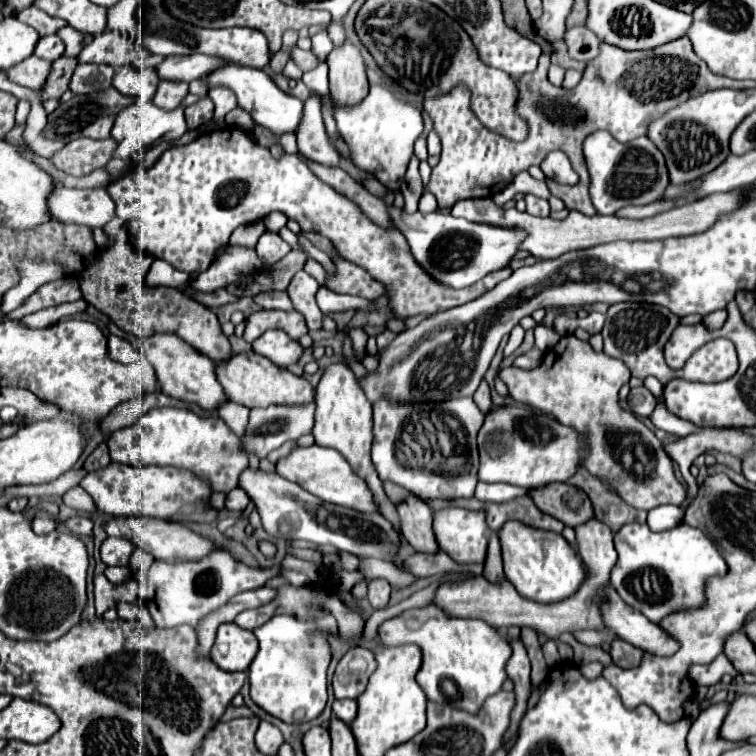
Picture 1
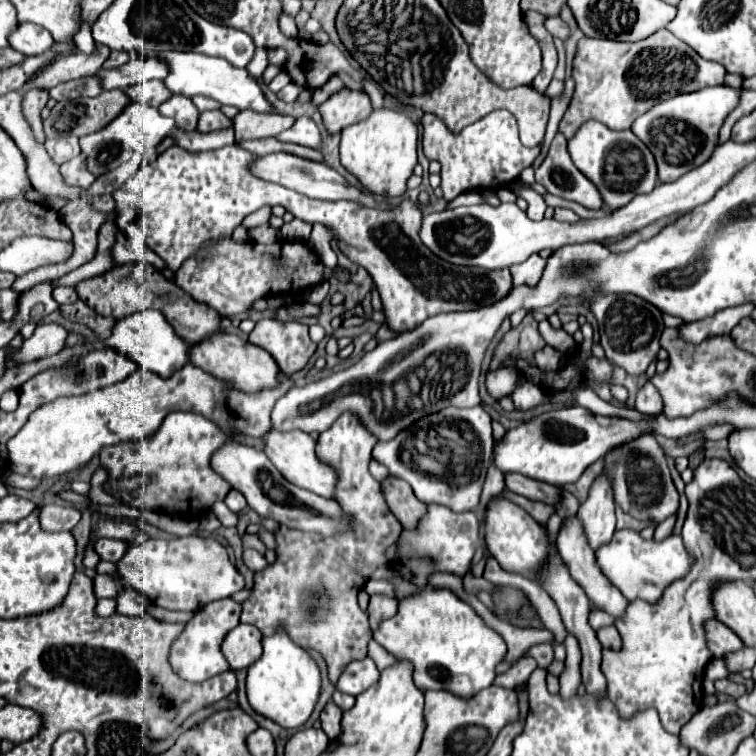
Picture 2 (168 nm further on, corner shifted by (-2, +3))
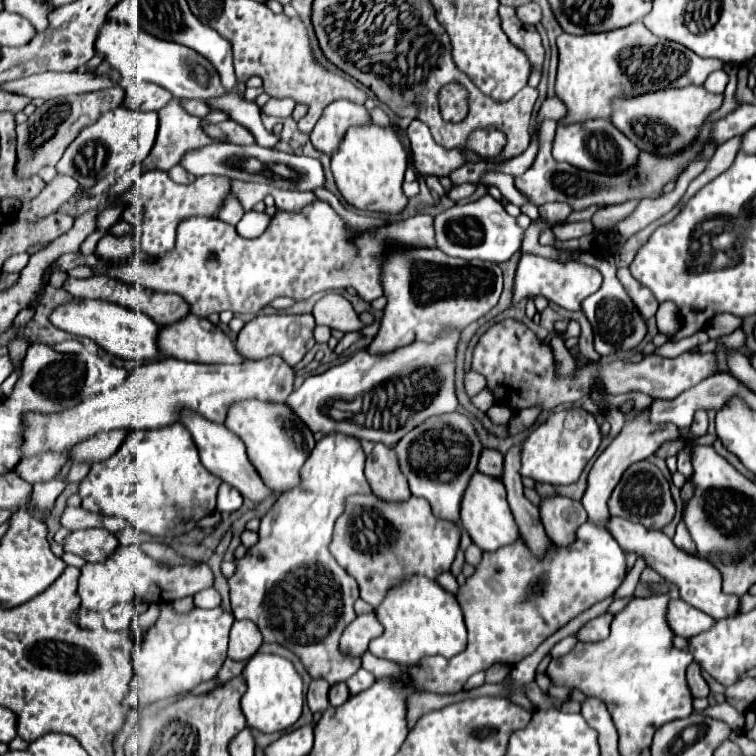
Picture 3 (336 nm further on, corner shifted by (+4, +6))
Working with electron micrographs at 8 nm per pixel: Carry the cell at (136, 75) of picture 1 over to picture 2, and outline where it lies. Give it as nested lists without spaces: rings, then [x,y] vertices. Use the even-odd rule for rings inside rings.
[[[150,81],[150,83],[140,83],[140,85],[128,87],[126,95],[132,101],[146,103],[146,105],[152,105],[152,107],[160,107],[160,103],[170,99],[172,93],[166,89],[166,85],[162,81]]]

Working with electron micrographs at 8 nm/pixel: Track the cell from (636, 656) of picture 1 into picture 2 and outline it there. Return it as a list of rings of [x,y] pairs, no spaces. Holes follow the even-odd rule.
[[[614,625],[598,629],[598,631],[596,631],[596,637],[598,637],[598,641],[600,641],[600,645],[602,645],[604,649],[614,649],[614,651],[618,651],[618,647],[622,645],[622,643],[620,643],[620,635],[618,635],[618,629],[616,629]]]

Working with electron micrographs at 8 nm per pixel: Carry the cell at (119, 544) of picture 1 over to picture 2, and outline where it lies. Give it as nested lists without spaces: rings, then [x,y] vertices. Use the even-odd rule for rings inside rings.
[[[96,539],[94,543],[94,551],[100,555],[100,559],[110,563],[116,563],[118,559],[122,559],[126,549],[128,549],[128,543],[118,539]]]

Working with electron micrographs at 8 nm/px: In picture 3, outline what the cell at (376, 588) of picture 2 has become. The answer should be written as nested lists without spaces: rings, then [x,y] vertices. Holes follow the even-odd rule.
[[[374,494],[346,500],[346,510],[336,522],[330,544],[332,556],[358,580],[360,598],[372,608],[378,608],[384,594],[410,576],[424,574],[434,580],[438,574],[450,572],[458,548],[458,524],[436,518],[424,498],[412,496],[406,502],[384,502]]]

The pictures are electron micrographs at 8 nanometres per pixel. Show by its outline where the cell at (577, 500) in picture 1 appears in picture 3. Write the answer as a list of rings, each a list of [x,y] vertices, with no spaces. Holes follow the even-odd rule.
[[[484,448],[480,462],[478,462],[478,472],[486,474],[486,476],[494,476],[494,478],[502,478],[502,466],[504,466],[504,456],[498,450],[490,450]]]

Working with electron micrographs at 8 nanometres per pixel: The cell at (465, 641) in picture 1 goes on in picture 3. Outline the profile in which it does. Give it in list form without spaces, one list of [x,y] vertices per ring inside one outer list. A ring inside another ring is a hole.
[[[412,576],[400,586],[392,588],[384,602],[376,608],[384,634],[370,642],[370,652],[378,658],[392,660],[402,668],[418,666],[424,656],[454,656],[456,640],[466,640],[466,626],[456,596],[440,588],[436,580]]]

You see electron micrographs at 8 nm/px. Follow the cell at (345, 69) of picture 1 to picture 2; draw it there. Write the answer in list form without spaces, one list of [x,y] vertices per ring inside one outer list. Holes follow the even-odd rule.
[[[342,89],[328,97],[320,107],[324,127],[330,135],[340,133],[344,127],[366,119],[372,113],[370,97],[354,89]]]

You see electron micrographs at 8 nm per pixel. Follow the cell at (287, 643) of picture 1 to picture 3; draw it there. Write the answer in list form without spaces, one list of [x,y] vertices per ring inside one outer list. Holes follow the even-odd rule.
[[[258,652],[244,666],[242,678],[246,682],[246,692],[242,696],[240,706],[246,716],[248,728],[258,728],[270,734],[290,728],[300,718],[304,706],[304,682],[290,660],[278,654]]]

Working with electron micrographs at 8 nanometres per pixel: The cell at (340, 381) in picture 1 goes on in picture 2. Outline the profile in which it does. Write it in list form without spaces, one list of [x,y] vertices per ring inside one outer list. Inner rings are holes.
[[[350,413],[340,415],[328,431],[320,433],[316,455],[322,463],[334,467],[338,485],[334,501],[338,501],[342,513],[350,515],[352,527],[340,535],[324,537],[280,525],[274,531],[276,561],[254,575],[252,593],[242,603],[240,623],[258,627],[264,637],[274,635],[278,627],[284,625],[284,631],[298,647],[314,649],[324,657],[328,679],[334,687],[348,663],[368,655],[372,633],[368,615],[358,607],[356,595],[372,573],[386,563],[386,549],[394,545],[402,533],[402,525],[386,507],[380,483],[368,471],[376,441],[378,439],[358,423],[358,417]]]

